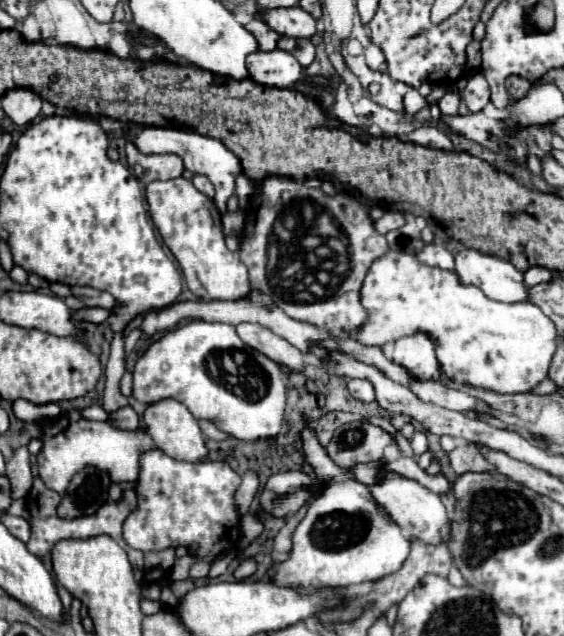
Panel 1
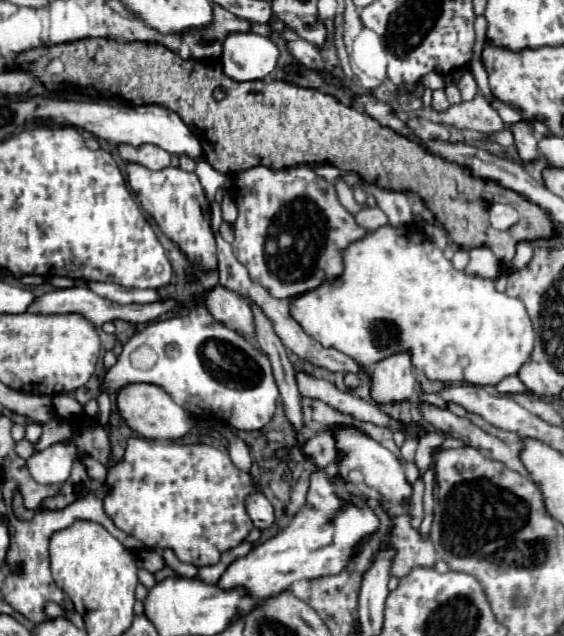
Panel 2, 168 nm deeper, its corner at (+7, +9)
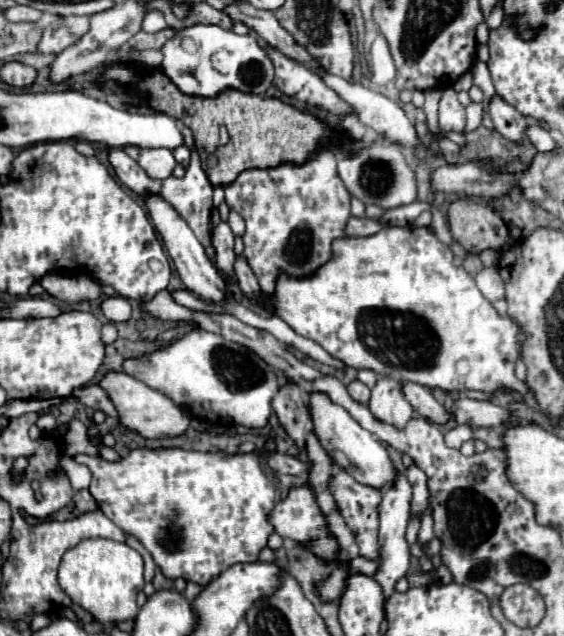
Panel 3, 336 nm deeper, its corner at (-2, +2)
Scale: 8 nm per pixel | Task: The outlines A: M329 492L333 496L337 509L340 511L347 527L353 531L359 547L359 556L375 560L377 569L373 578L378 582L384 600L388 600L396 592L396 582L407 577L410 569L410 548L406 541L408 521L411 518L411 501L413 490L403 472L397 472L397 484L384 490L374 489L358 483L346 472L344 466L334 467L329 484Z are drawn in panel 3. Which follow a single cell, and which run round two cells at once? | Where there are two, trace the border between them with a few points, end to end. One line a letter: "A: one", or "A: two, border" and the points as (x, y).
A: two, border (381, 490), (378, 505), (378, 553), (375, 560)

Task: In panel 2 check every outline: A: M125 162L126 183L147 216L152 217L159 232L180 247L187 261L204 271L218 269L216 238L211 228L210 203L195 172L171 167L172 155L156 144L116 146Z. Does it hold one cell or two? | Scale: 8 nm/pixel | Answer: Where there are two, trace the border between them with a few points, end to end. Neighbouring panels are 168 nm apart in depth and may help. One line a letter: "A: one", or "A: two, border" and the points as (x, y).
A: two, border (125, 163), (129, 160), (134, 161), (152, 170), (169, 166)

